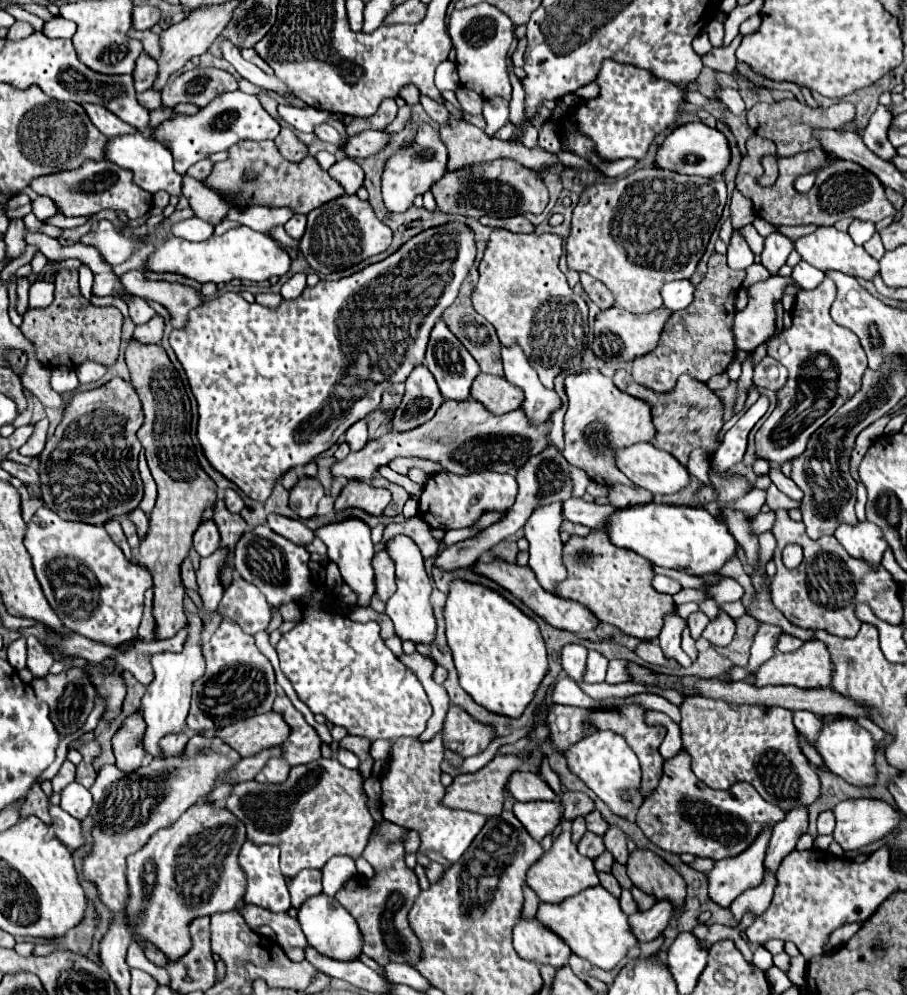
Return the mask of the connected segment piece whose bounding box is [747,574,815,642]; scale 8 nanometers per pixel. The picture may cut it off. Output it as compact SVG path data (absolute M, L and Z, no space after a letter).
M755 574L751 576L751 582L753 582L753 588L755 588L755 598L753 602L747 606L747 614L753 616L755 620L759 622L767 622L767 624L777 624L783 628L783 632L787 634L793 634L801 640L815 640L815 634L811 630L801 630L801 628L795 628L787 622L787 618L783 618L783 614L779 614L779 610L771 604L771 598L769 598L769 588L767 582L763 582L765 578L761 578L765 574Z

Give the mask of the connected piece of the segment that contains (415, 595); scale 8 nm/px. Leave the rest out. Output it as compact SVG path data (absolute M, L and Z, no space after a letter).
M395 536L389 544L387 544L387 552L395 562L395 580L397 580L397 590L393 594L393 602L387 602L385 606L385 614L393 620L393 628L395 634L401 640L411 640L415 644L431 644L435 640L435 632L437 632L437 622L433 616L433 606L429 602L431 596L431 580L425 572L423 566L423 556L417 548L417 544L407 538L407 536Z

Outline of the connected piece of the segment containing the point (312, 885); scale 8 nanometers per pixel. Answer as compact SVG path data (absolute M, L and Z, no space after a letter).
M303 870L287 882L287 888L291 894L291 908L297 910L303 904L303 900L322 892L322 871Z

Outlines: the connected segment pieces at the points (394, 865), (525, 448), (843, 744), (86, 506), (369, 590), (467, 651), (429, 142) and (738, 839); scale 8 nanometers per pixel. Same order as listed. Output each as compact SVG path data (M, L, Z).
M383 820L375 828L363 852L363 858L371 866L375 866L377 876L370 879L354 876L349 882L345 882L345 886L335 894L339 904L359 924L359 932L363 936L363 954L367 954L381 966L389 962L415 966L421 956L421 944L407 922L407 914L413 906L413 900L419 896L421 890L419 890L413 870L405 866L406 852L403 850L405 832L407 832L405 828L397 824L387 824L387 820Z
M475 400L467 402L443 402L435 418L409 432L387 432L379 440L371 440L363 450L351 452L345 460L331 466L331 476L347 480L369 482L381 466L387 466L397 456L419 456L441 464L447 472L469 474L469 472L511 472L519 470L531 456L543 452L547 442L547 424L531 426L523 410L513 410L501 416L491 414L483 404Z
M833 720L833 722L827 722L823 724L823 730L819 732L817 736L817 744L815 744L817 752L823 756L827 768L841 776L845 782L853 784L853 786L875 786L877 784L877 766L875 766L875 750L877 750L877 744L875 740L871 738L871 734L861 728L855 720Z
M113 378L101 388L89 392L77 392L63 414L53 436L47 440L45 450L39 454L39 486L41 498L47 508L57 512L63 520L85 522L85 524L105 524L105 520L115 520L127 516L143 498L143 482L137 468L137 456L141 452L141 442L137 440L137 430L143 424L143 410L133 386L121 378Z
M351 518L351 520L337 522L337 524L321 526L315 534L327 546L329 560L339 566L343 582L357 594L357 604L369 606L371 598L375 596L375 574L373 574L373 566L371 566L371 558L373 558L375 550L373 550L373 542L371 542L371 528L367 524L363 524L361 520Z
M455 580L451 582L445 604L445 622L447 642L453 652L461 688L485 710L507 718L519 718L549 672L545 642L535 620L497 592L479 584Z
M421 124L417 130L417 136L413 138L411 146L399 148L393 156L387 158L383 166L383 176L381 176L381 192L383 192L383 202L389 212L405 212L407 208L413 206L415 196L423 196L431 186L441 180L447 168L447 148L443 140L439 138L439 132L431 124Z
M681 752L665 762L657 790L637 810L637 826L661 850L723 860L747 850L763 828L773 828L783 816L781 808L765 802L749 784L735 784L729 790L705 786L691 770L691 756Z

